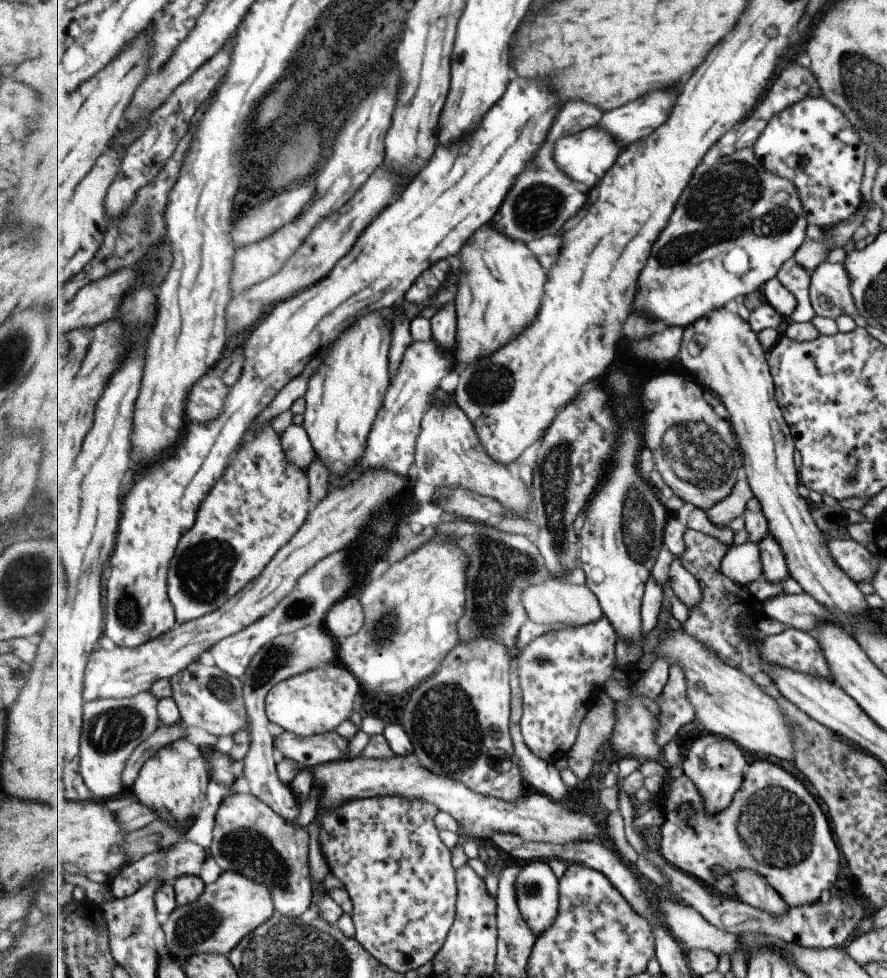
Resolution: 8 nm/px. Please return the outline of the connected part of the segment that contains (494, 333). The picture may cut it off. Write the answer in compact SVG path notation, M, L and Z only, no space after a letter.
M493 222L479 228L463 250L453 259L459 269L457 308L456 369L493 356L497 348L508 346L525 328L533 324L542 308L547 271L527 243L499 232Z

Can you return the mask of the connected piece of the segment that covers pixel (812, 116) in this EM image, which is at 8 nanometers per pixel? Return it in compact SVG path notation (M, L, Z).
M822 96L808 97L802 102L785 108L783 112L775 114L753 149L767 170L778 173L787 180L793 180L799 186L803 205L808 213L809 225L815 225L820 230L832 228L835 224L850 219L861 207L860 187L867 152L866 144L854 132L847 118Z

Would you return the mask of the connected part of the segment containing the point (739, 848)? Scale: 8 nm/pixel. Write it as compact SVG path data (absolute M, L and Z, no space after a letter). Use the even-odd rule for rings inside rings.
M767 760L751 762L733 804L715 816L705 812L695 782L685 774L673 779L669 796L661 807L665 818L660 827L660 854L673 867L692 874L718 894L736 896L729 874L737 870L759 870L787 905L794 908L814 904L819 894L829 890L837 880L839 852L815 796L777 764ZM681 804L693 806L695 814L681 820L677 808ZM713 866L725 869L726 873L715 877Z

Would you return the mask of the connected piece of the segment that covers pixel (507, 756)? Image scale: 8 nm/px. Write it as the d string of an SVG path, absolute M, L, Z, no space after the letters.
M479 636L477 640L463 640L447 654L442 667L411 693L411 700L405 706L404 730L414 745L414 759L427 770L461 780L483 796L493 796L510 802L519 800L529 790L521 769L519 756L514 750L510 732L512 686L511 656L503 640Z

